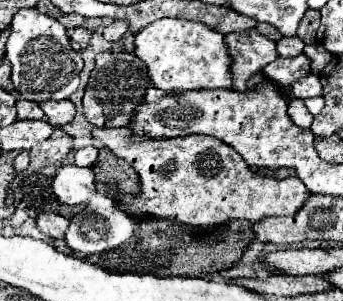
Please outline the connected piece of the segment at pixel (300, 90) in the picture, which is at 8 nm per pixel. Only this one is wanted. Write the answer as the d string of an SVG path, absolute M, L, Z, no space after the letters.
M311 72L307 76L303 76L303 78L299 78L297 82L293 82L291 88L293 88L295 98L301 98L301 100L313 98L313 96L321 96L319 76L317 74L311 74Z

